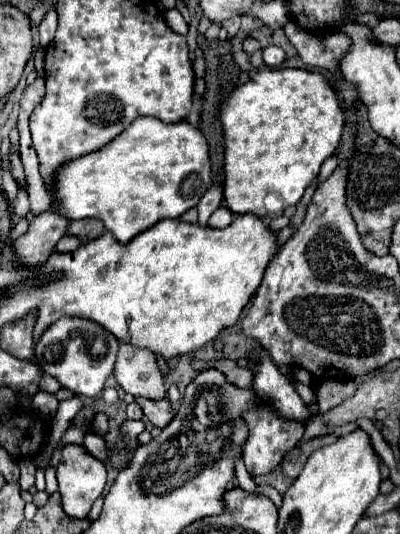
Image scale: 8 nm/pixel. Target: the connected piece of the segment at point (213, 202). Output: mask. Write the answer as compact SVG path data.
M213 185L203 197L201 201L197 203L197 209L199 209L199 225L207 225L211 213L221 205L221 199L223 199L223 191L219 185Z

